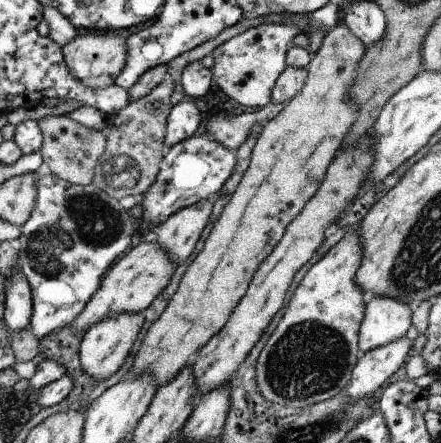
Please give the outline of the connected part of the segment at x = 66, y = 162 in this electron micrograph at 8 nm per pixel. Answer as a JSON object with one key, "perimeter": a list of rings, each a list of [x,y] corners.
{"perimeter":[[[46,116],[37,121],[42,135],[40,147],[43,169],[70,184],[86,186],[92,183],[96,163],[104,152],[105,132],[79,125],[66,116]]]}

